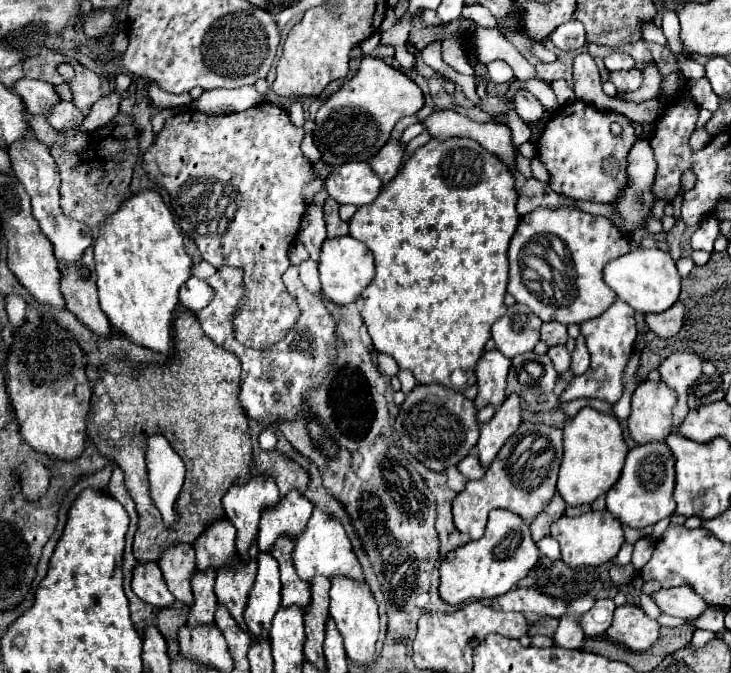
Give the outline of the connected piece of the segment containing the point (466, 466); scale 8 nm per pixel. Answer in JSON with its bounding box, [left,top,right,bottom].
[458,454,484,480]

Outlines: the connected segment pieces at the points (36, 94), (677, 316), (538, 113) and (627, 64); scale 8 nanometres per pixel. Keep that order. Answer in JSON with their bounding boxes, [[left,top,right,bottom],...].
[[16,78,60,116],[646,300,684,338],[512,88,546,122],[604,52,634,72]]

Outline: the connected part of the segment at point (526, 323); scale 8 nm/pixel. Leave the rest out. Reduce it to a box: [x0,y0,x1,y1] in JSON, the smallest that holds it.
[492,306,542,358]

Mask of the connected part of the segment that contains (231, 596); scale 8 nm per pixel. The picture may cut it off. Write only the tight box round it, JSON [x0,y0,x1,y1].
[216,542,256,638]

